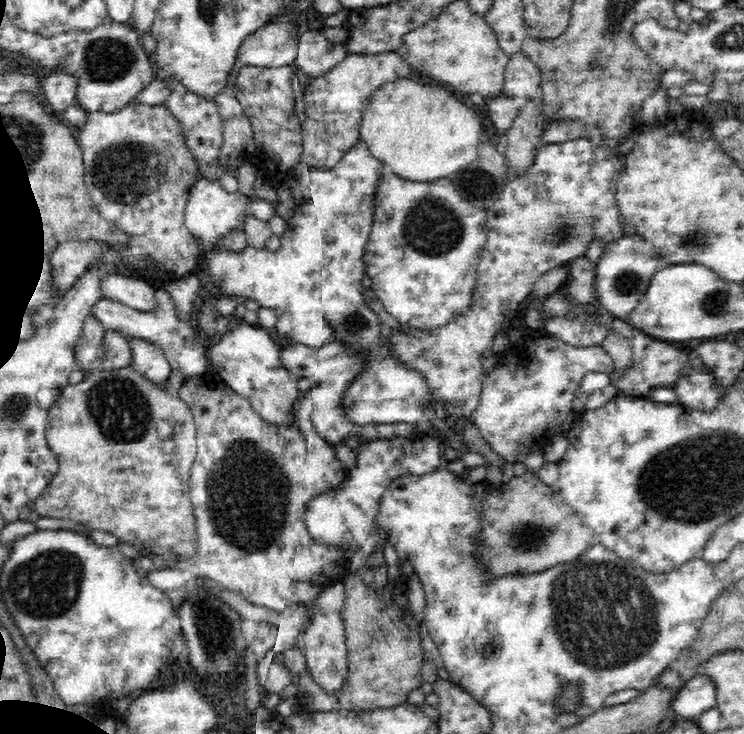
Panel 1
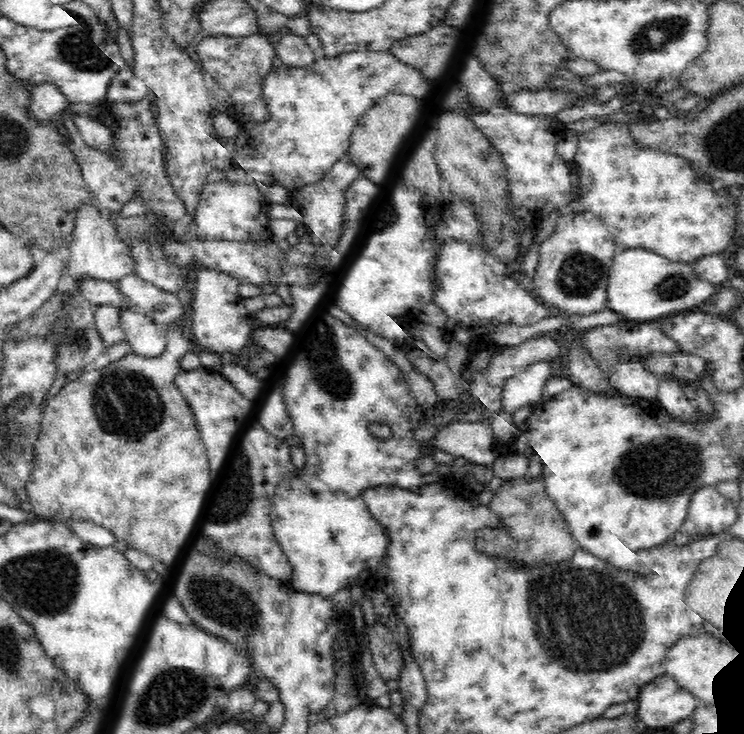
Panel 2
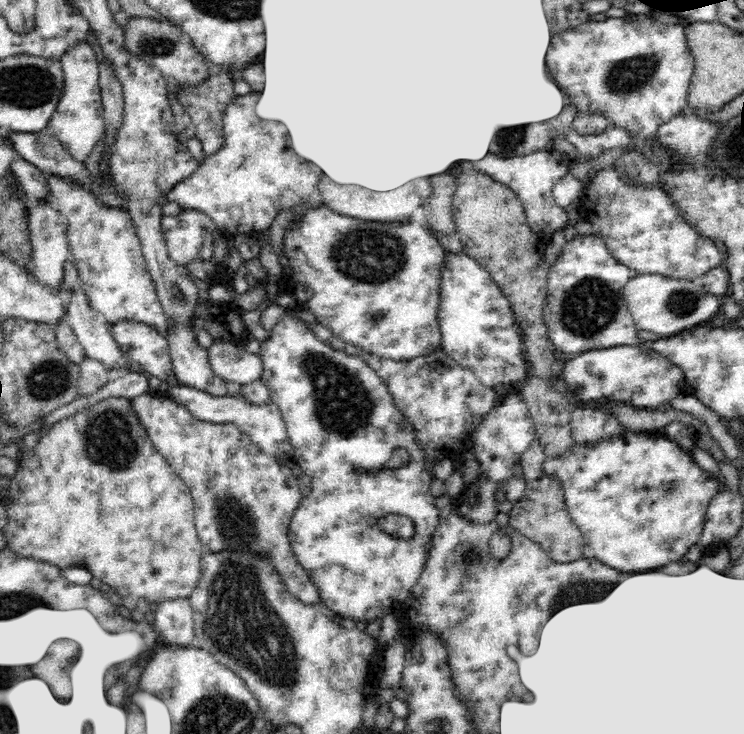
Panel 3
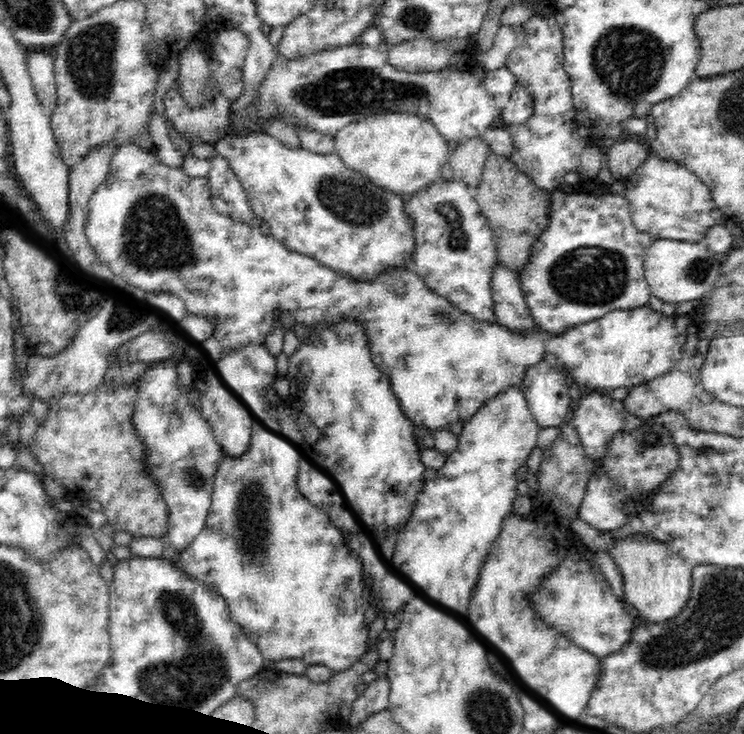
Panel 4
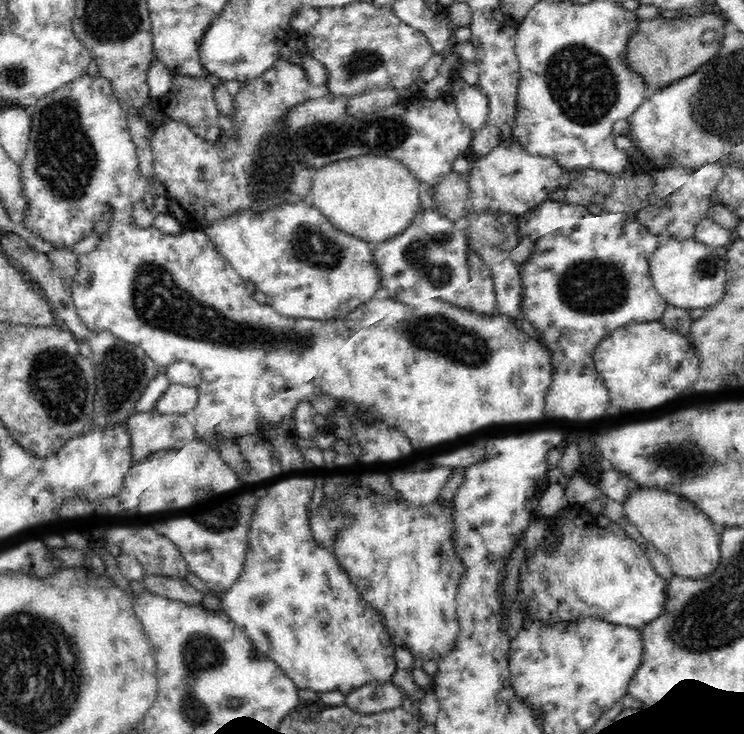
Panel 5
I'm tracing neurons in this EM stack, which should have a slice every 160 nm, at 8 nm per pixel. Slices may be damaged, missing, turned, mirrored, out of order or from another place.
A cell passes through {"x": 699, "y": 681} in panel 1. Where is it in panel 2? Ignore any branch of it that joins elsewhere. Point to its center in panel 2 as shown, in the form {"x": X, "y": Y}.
{"x": 664, "y": 702}

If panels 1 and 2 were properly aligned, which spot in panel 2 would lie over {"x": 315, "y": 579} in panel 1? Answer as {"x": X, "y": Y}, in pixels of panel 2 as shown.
{"x": 292, "y": 584}

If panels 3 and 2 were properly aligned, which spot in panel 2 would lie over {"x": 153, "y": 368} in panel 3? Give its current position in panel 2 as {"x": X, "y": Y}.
{"x": 182, "y": 346}

